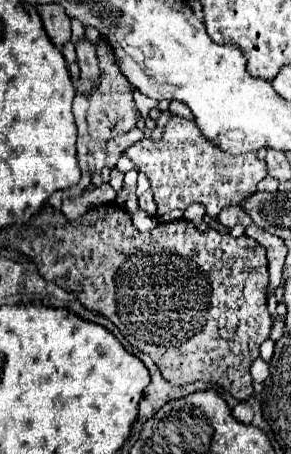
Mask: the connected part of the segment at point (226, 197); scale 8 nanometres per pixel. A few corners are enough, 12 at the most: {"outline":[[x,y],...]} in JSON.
{"outline":[[171,116],[123,154],[149,178],[159,216],[199,202],[215,218],[267,176]]}

